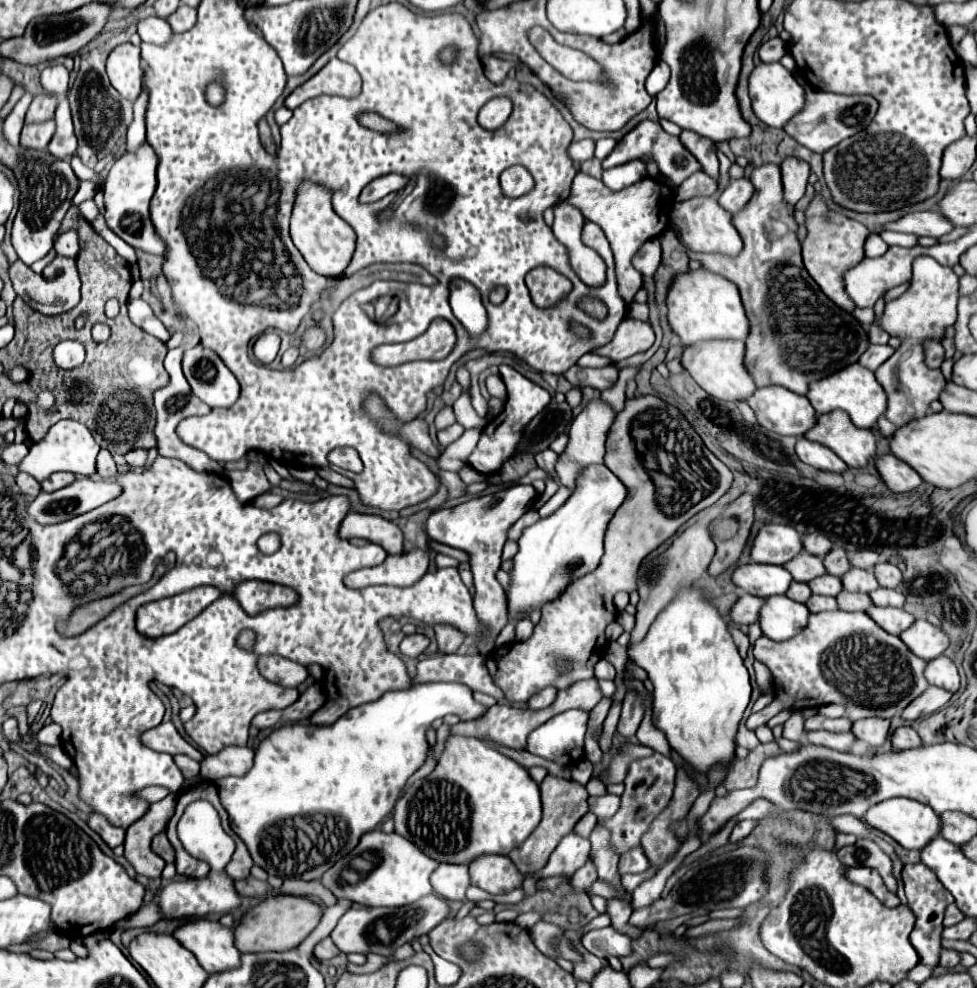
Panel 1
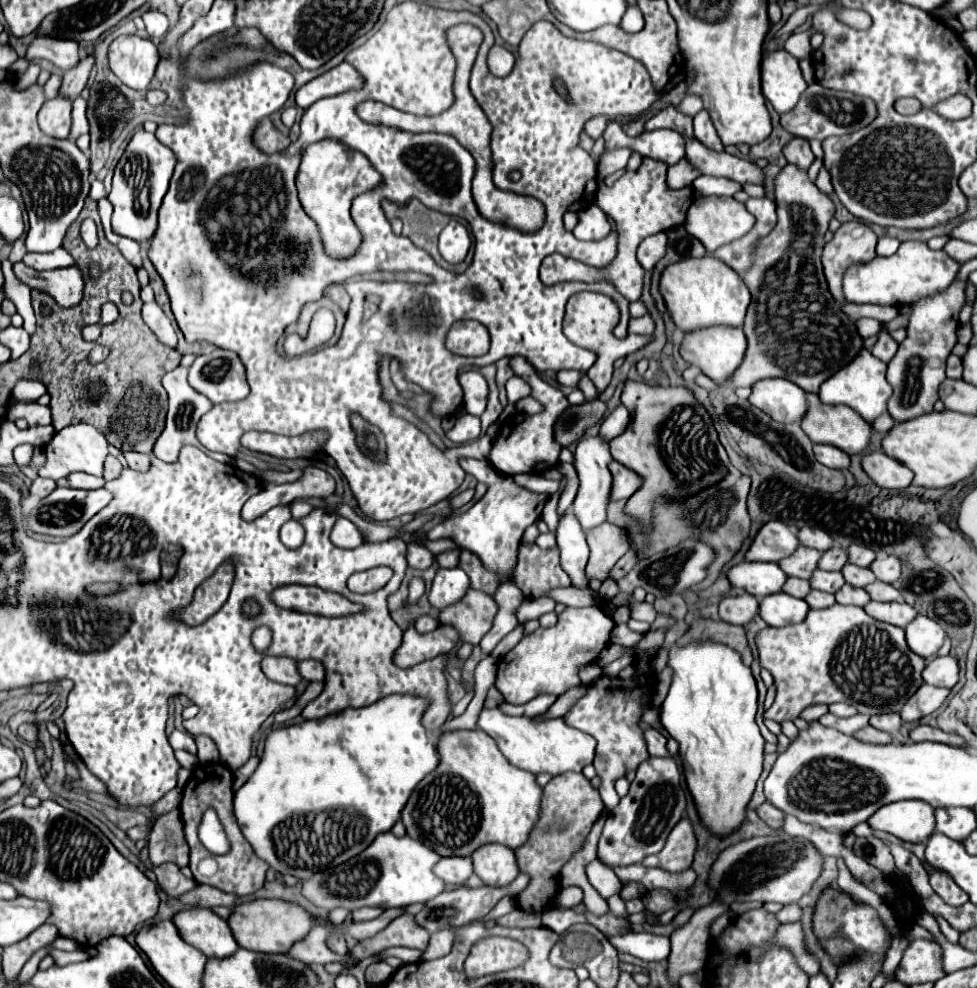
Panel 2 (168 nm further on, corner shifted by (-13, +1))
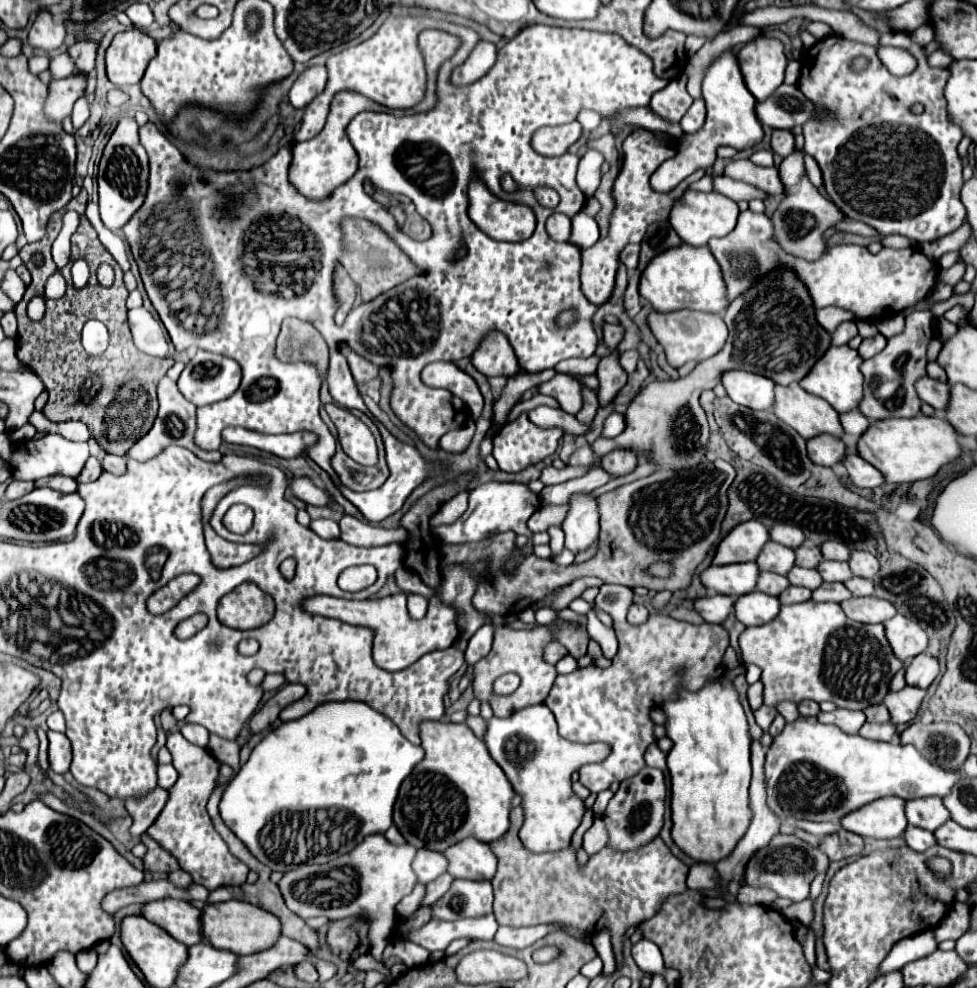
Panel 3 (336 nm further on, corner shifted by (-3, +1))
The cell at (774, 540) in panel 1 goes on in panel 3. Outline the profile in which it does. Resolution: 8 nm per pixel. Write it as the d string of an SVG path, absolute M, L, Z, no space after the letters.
M760 521L740 523L718 545L718 551L714 555L714 565L756 561L768 541L770 541L770 531Z

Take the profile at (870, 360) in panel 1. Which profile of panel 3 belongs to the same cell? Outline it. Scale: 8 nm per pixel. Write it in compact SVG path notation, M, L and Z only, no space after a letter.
M876 335L876 337L864 339L862 345L858 347L858 353L860 353L864 359L870 359L870 357L878 355L884 347L886 347L886 337L884 337L884 335Z

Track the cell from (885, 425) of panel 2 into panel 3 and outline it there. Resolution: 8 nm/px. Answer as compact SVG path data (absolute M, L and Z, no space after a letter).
M860 411L844 413L844 415L842 415L842 427L846 429L848 435L856 435L856 437L860 437L860 435L870 427L870 419L864 417Z

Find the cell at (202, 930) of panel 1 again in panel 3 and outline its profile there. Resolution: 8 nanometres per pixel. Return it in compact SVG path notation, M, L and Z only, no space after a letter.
M180 899L152 901L142 907L142 915L148 921L160 925L174 939L178 939L188 947L206 943L206 937L202 931L202 919L200 919L202 913L188 901L180 901Z

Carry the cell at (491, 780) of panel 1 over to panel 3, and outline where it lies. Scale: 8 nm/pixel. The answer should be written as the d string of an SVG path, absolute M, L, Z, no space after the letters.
M424 721L420 729L422 749L426 757L414 767L414 773L406 777L400 787L398 801L394 805L394 825L416 849L432 849L444 853L448 847L460 843L466 837L474 837L484 843L498 841L510 829L510 809L514 789L498 763L490 757L482 739L478 739L466 725Z

